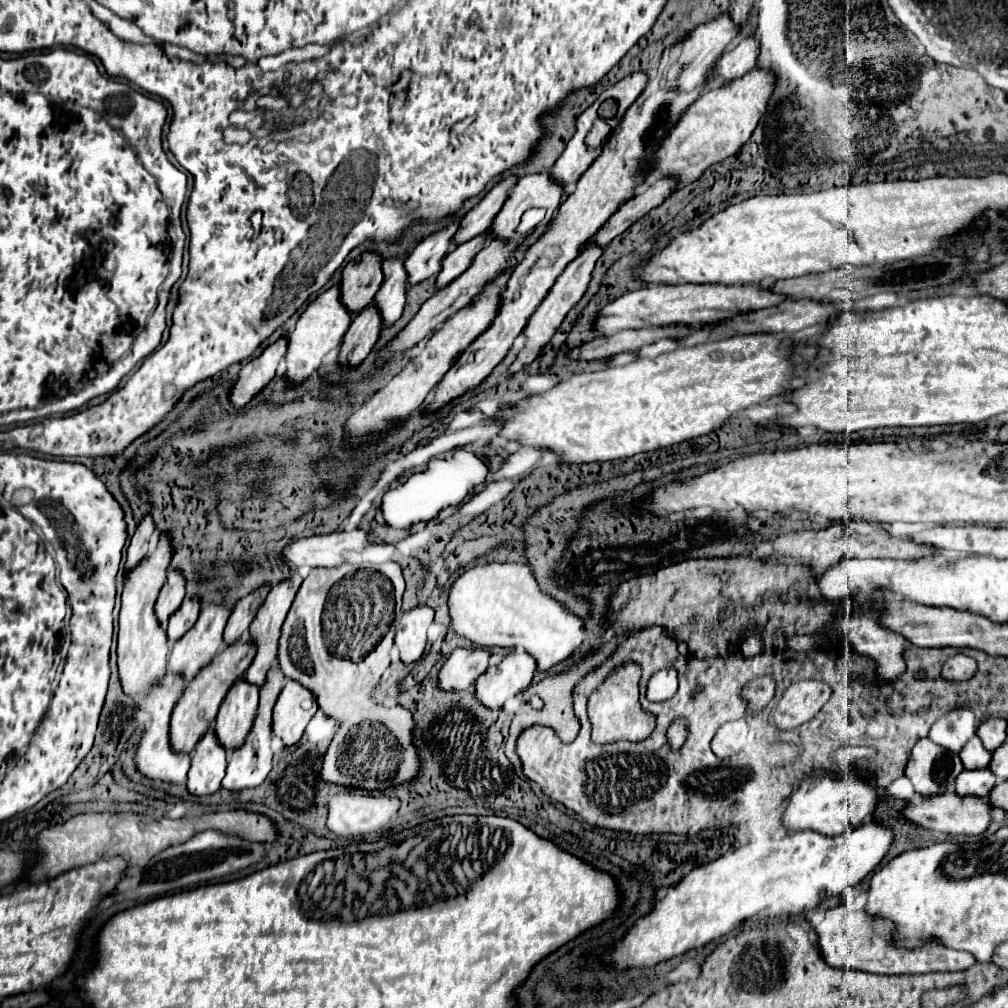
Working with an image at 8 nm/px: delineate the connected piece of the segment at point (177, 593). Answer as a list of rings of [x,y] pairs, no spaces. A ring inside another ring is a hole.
[[[168,572],[168,578],[158,594],[158,600],[154,604],[154,614],[158,616],[158,622],[168,624],[168,618],[180,608],[184,600],[184,590],[186,590],[186,580],[180,572]]]

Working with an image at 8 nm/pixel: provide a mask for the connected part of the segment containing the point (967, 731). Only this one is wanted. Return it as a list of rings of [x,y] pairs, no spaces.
[[[954,708],[952,714],[938,718],[930,730],[930,740],[940,744],[950,752],[960,752],[960,748],[976,734],[976,718],[968,708]]]

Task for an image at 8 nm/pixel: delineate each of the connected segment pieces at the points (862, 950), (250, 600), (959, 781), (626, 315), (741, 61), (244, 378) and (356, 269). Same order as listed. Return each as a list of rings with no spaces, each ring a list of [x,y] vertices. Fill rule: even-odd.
[[[840,906],[830,908],[824,916],[824,920],[816,926],[818,938],[820,938],[820,950],[824,960],[830,966],[836,968],[850,968],[850,970],[862,970],[862,972],[874,972],[874,974],[922,974],[922,972],[956,972],[956,970],[966,970],[970,968],[976,960],[970,952],[958,952],[958,950],[950,950],[944,948],[940,944],[926,944],[918,950],[902,950],[892,946],[890,940],[890,922],[886,920],[870,920],[864,916],[864,912],[844,912],[840,914]]]
[[[264,586],[252,594],[248,594],[244,600],[240,600],[236,604],[236,608],[232,610],[226,630],[224,630],[224,642],[226,644],[234,644],[236,640],[240,640],[244,636],[244,632],[250,628],[258,608],[262,606],[262,602],[266,600],[266,594],[270,592],[270,586]]]
[[[962,770],[956,778],[956,792],[960,796],[988,796],[996,784],[996,776],[988,770]]]
[[[678,284],[678,286],[652,286],[626,292],[620,298],[608,302],[600,308],[594,320],[594,332],[600,336],[612,336],[626,328],[644,328],[644,326],[666,326],[666,324],[712,324],[724,318],[732,318],[740,312],[760,310],[776,306],[786,300],[780,294],[768,292],[760,284],[748,286],[716,286],[716,284]]]
[[[756,36],[742,38],[742,42],[738,46],[728,50],[716,62],[714,78],[720,78],[720,74],[722,74],[722,82],[730,82],[730,80],[746,74],[748,70],[752,70],[756,66],[758,52],[760,52],[760,42]]]
[[[286,336],[278,338],[274,344],[270,344],[260,356],[252,358],[238,374],[236,384],[230,392],[230,400],[234,406],[248,404],[276,374],[278,364],[282,362],[286,354],[288,340]]]
[[[364,252],[358,260],[348,262],[340,284],[344,306],[350,312],[360,312],[372,304],[372,298],[378,292],[382,280],[382,258],[376,252]]]

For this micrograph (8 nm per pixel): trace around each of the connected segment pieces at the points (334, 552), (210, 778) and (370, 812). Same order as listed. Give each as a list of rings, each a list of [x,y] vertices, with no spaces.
[[[332,532],[328,536],[310,536],[290,542],[282,550],[282,560],[290,568],[318,568],[318,566],[340,566],[344,550],[362,550],[370,546],[368,532]]]
[[[210,728],[206,736],[196,744],[192,752],[192,766],[188,770],[188,792],[194,796],[208,796],[214,794],[222,786],[222,776],[226,774],[226,750],[218,744],[214,730]]]
[[[336,794],[328,804],[326,826],[336,836],[370,834],[388,824],[398,812],[398,800],[388,796],[362,796],[362,794]]]

